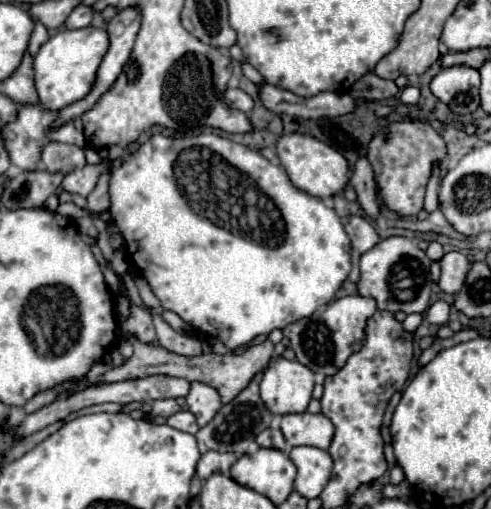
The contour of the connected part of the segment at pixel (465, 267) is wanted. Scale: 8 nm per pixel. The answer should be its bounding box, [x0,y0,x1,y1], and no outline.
[440,252,470,294]

